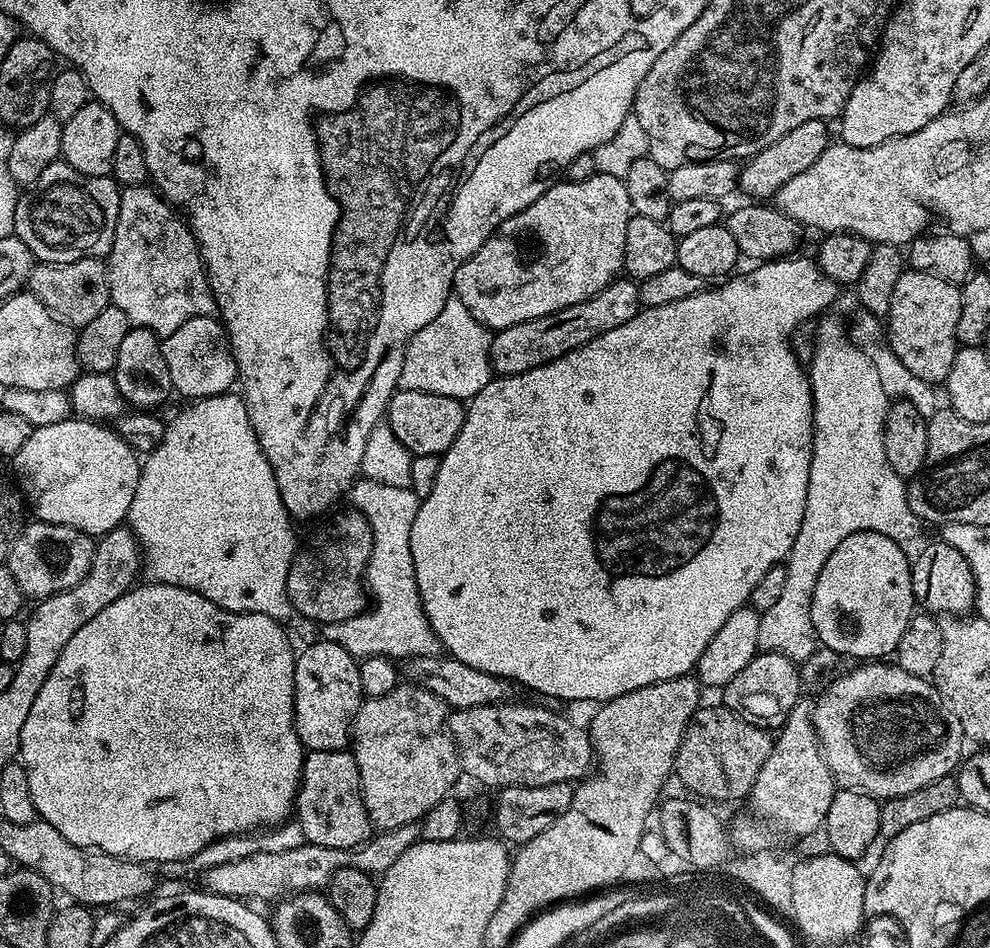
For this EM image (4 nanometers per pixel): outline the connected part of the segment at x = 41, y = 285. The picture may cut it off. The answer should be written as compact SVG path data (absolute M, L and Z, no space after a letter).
M87 256L74 262L62 262L61 264L42 264L37 263L28 275L27 291L32 293L42 306L51 310L53 316L63 320L65 324L73 329L79 330L86 326L86 322L92 321L102 310L109 307L110 297L108 294L108 269L97 257Z

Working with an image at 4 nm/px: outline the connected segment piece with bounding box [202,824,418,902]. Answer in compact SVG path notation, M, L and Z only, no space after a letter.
M407 824L401 828L381 831L352 851L306 842L282 854L255 852L253 856L247 856L238 862L208 868L202 874L204 880L202 888L203 891L213 892L215 896L232 896L236 900L245 902L252 902L252 899L276 902L289 894L327 889L334 874L338 874L338 870L343 868L357 868L373 878L379 877L386 870L390 870L390 866L394 866L394 862L402 858L402 854L406 854L406 850L410 850L410 846L415 844L417 839L417 825Z

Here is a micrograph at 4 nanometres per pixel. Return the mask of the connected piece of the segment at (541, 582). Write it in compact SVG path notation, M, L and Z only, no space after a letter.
M781 258L760 262L752 266L749 272L744 272L741 276L729 275L723 282L705 287L704 291L690 298L678 298L678 302L670 302L666 306L641 307L638 315L630 318L630 322L622 322L622 326L614 326L614 330L598 334L598 338L562 354L562 358L554 358L554 362L546 362L522 374L497 375L488 381L487 386L473 400L467 401L462 430L458 430L458 438L454 438L452 445L440 457L438 478L434 478L434 490L430 490L430 494L421 499L420 509L409 536L410 554L413 555L414 574L417 575L425 616L441 640L441 646L447 655L458 662L466 662L466 666L474 666L474 670L500 676L521 689L529 688L540 696L553 696L556 700L613 700L622 694L630 694L630 690L642 690L642 686L650 686L654 682L666 682L670 678L689 675L695 669L706 646L710 646L714 634L718 634L718 630L726 626L726 618L730 618L734 610L745 607L751 601L754 586L758 586L758 582L766 575L766 570L787 561L794 546L794 538L798 538L798 530L802 530L802 514L806 514L806 494L812 461L812 382L805 365L803 368L799 358L792 353L788 339L803 320L818 315L835 298L838 285L826 278L826 274L822 274L815 259L796 259Z

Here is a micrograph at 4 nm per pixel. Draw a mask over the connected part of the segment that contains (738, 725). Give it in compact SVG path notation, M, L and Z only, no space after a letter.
M701 706L684 731L674 772L677 777L680 775L681 782L692 791L689 793L697 797L709 801L740 800L743 796L745 799L758 778L758 770L766 766L766 758L770 758L773 743L774 736L769 729L759 728L738 718L738 714L729 708Z

